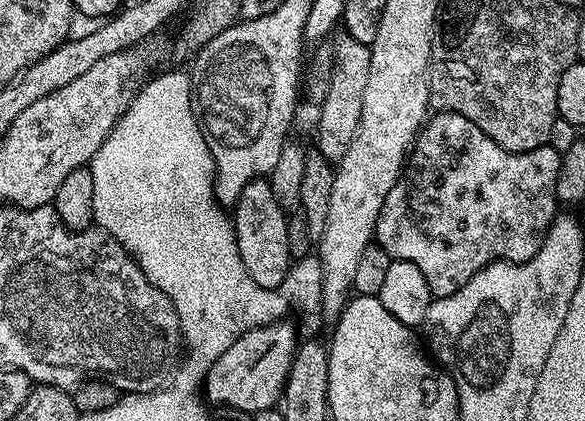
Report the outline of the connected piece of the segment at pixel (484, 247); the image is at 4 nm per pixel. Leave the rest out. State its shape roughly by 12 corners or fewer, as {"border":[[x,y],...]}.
{"border":[[431,113],[374,229],[434,298],[540,252],[562,156]]}

